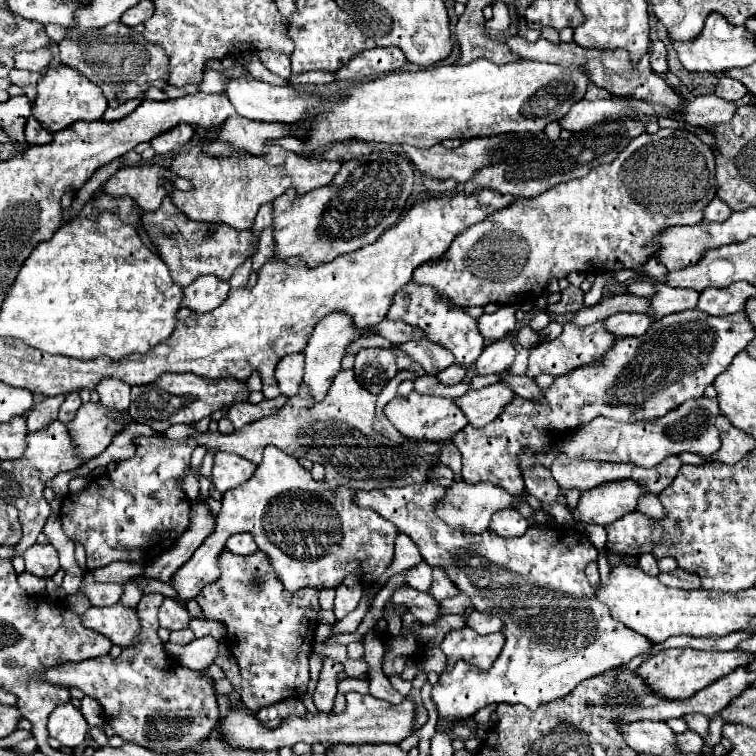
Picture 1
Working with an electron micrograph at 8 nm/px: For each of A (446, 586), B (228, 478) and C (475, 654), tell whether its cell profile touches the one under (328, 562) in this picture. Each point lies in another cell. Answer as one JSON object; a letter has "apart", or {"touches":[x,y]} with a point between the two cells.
{"A":"apart","B":{"touches":[242,483]},"C":"apart"}

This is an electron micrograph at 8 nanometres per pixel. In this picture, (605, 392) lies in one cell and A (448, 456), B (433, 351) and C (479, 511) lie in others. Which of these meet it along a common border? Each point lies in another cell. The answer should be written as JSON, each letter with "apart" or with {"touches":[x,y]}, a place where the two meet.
{"A":{"touches":[460,453]},"B":"apart","C":{"touches":[495,486]}}

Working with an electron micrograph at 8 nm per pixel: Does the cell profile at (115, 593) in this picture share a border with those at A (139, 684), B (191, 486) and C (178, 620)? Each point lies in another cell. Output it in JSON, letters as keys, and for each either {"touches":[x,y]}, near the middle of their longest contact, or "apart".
{"A":"apart","B":"apart","C":"apart"}

